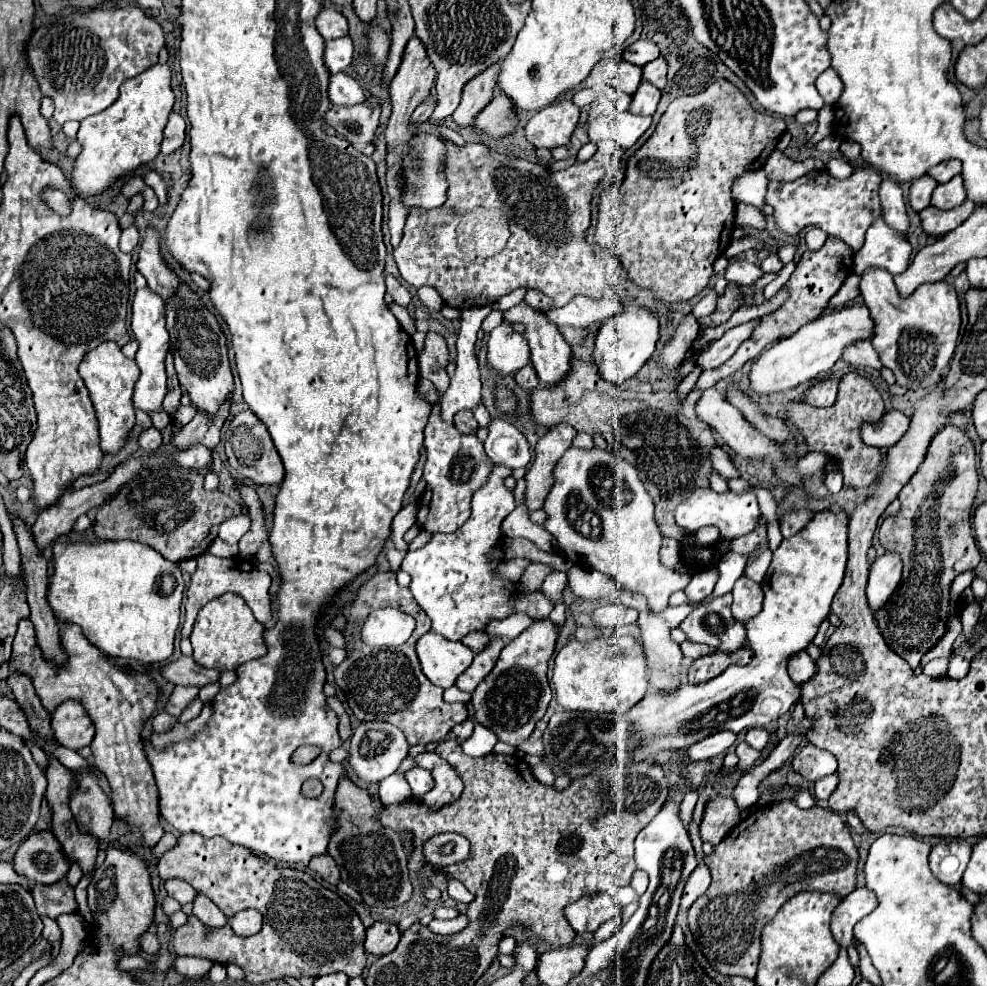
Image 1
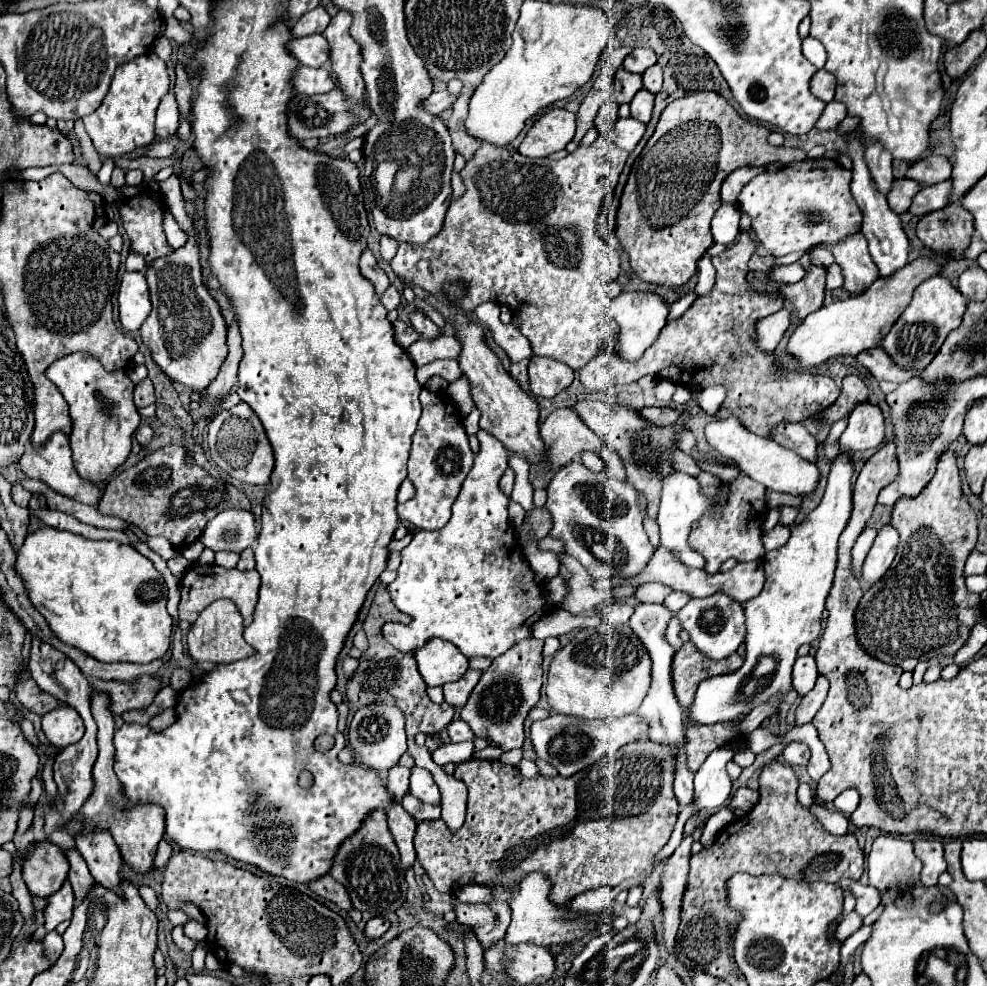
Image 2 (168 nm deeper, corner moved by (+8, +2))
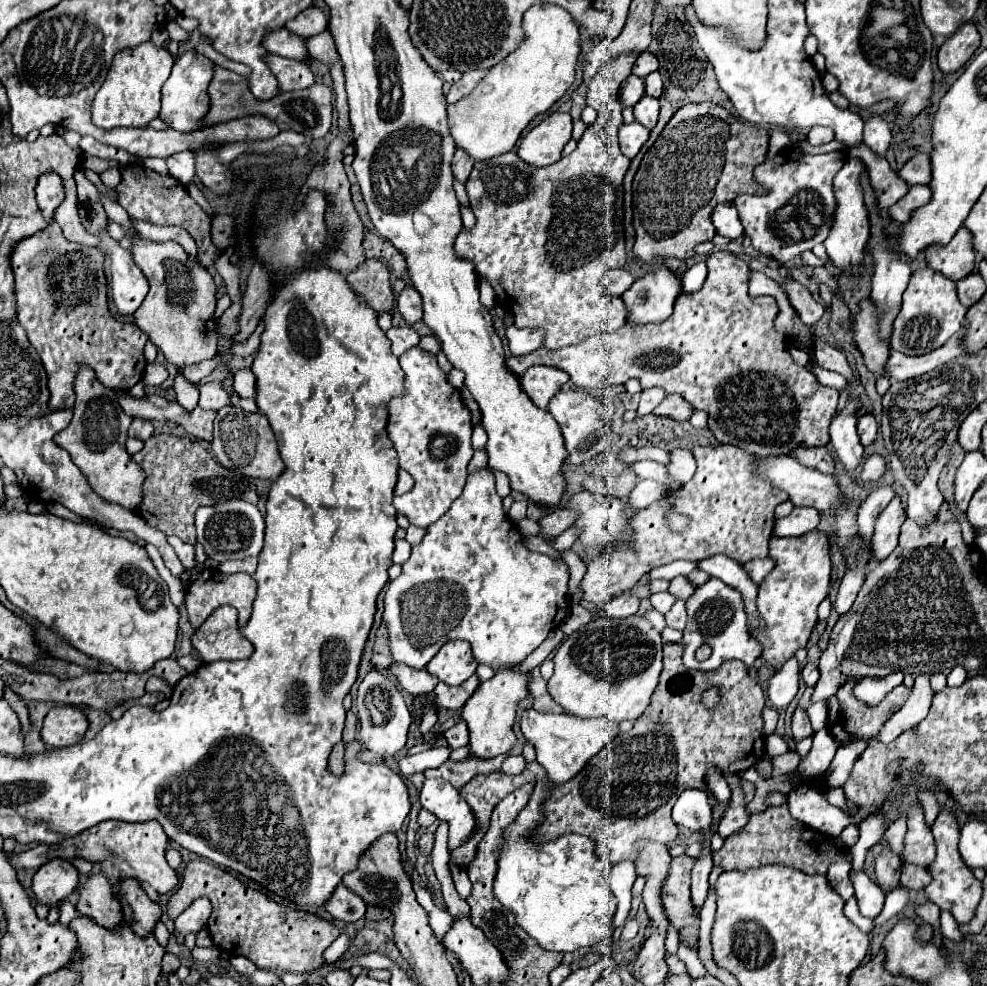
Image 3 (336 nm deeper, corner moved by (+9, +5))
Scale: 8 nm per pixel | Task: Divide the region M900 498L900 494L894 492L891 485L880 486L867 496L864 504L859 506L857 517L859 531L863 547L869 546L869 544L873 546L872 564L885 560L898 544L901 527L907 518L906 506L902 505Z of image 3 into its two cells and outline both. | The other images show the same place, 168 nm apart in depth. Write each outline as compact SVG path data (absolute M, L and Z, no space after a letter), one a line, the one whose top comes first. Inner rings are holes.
M880 486L873 490L864 500L864 504L859 506L857 522L860 535L863 541L863 547L869 546L874 533L874 523L884 508L888 506L894 495L894 488L889 486Z
M900 494L894 495L874 523L874 533L870 543L873 546L872 564L885 560L898 544L901 527L907 518L906 506L902 505L900 498Z

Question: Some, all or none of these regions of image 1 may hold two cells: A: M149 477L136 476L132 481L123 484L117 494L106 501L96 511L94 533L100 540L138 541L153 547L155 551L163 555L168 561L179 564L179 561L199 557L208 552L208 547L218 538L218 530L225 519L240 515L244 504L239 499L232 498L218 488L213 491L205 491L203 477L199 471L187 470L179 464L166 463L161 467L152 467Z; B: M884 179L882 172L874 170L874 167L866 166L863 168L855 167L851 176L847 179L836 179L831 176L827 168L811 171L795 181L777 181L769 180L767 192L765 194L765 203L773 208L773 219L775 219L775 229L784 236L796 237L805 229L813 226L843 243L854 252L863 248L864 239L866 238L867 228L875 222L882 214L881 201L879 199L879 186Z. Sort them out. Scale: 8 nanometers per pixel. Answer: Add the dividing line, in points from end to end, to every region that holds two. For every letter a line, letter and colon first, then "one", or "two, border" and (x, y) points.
A: one
B: one

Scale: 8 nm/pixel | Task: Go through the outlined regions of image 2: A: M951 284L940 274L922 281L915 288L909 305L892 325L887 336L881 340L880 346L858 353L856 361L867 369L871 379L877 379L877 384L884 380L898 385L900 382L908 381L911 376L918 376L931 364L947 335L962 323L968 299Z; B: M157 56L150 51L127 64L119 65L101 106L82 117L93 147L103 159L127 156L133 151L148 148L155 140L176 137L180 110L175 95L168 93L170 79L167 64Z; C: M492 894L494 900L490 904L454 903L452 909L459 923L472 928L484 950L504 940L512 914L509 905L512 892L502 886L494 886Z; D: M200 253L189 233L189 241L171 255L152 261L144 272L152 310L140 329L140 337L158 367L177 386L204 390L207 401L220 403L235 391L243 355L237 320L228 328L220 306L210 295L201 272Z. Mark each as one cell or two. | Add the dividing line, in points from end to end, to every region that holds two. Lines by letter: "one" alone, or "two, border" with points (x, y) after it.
A: two, border (879, 346), (900, 367), (918, 373)
B: two, border (168, 93), (156, 107), (153, 124), (156, 139)
C: one
D: two, border (228, 328), (225, 336), (227, 353), (216, 377), (204, 388)

